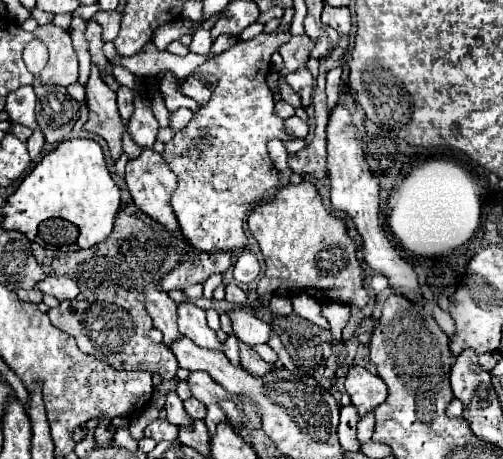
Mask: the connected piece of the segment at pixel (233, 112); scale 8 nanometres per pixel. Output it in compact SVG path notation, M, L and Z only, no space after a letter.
M276 30L270 34L262 32L246 42L238 40L226 52L206 60L196 68L196 72L218 76L218 84L214 88L210 104L206 108L200 108L198 114L194 114L192 122L184 130L176 132L170 142L166 142L162 158L178 178L178 190L172 196L172 208L180 222L182 234L194 248L202 252L246 248L248 236L244 234L244 218L258 202L272 198L278 190L278 170L268 156L266 142L272 138L284 140L290 136L284 132L284 120L274 114L274 94L266 84L266 74L272 54L284 42L288 42L290 36L292 34L288 30Z

